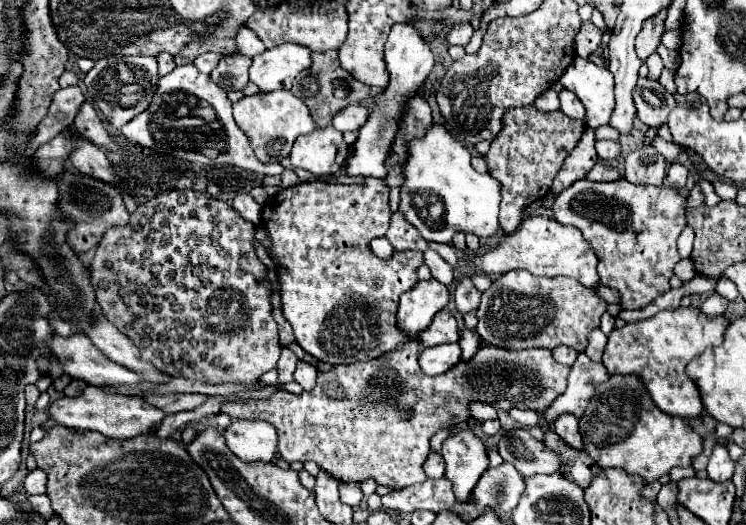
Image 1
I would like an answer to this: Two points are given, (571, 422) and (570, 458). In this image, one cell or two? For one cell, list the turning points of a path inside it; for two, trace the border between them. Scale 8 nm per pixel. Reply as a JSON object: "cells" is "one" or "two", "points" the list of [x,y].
{"cells":"two","points":[[551,426],[554,432],[557,433],[559,437],[561,437],[562,442],[567,443],[567,445],[570,445],[575,449],[584,450]]}

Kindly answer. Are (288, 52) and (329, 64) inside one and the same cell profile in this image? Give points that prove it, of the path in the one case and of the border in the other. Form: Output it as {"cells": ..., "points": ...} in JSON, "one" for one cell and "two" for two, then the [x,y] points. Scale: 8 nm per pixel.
{"cells":"two","points":[[291,90],[293,81],[297,78],[297,75],[300,75],[301,71],[305,71],[305,69],[309,68],[310,64],[312,64],[312,52]]}

